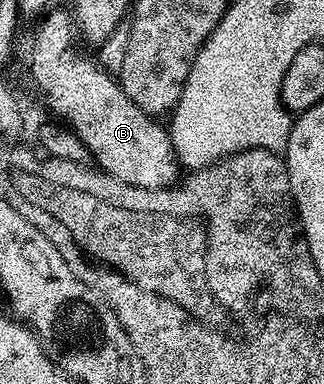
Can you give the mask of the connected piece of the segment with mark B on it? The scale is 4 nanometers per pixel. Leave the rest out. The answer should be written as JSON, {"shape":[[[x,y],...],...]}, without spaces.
{"shape":[[[42,18],[29,45],[29,77],[45,93],[45,101],[54,113],[85,144],[86,154],[94,157],[96,168],[128,185],[148,189],[166,189],[179,180],[177,153],[168,128],[160,120],[144,113],[121,90],[118,78],[101,68],[92,56],[79,53],[69,44],[75,31],[65,19]]]}

